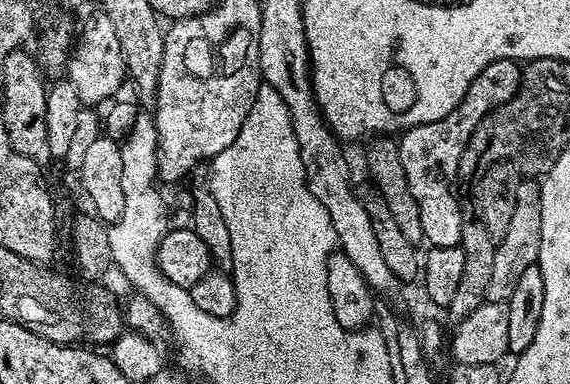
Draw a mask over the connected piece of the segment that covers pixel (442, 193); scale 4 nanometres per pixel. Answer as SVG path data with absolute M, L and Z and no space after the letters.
M512 58L495 60L491 64L487 64L487 68L483 68L483 72L479 72L479 76L475 76L475 80L471 80L471 88L467 88L467 97L451 112L447 112L447 116L443 116L443 120L431 120L431 124L412 126L400 135L397 151L403 160L403 172L407 172L407 184L411 188L411 196L415 196L415 201L419 203L419 214L429 214L429 231L425 234L425 242L430 247L455 246L460 243L461 209L455 193L459 160L463 156L475 128L479 128L479 120L483 120L483 116L487 116L490 110L507 104L507 100L511 100L511 96L515 96L521 83L521 72L522 67Z

